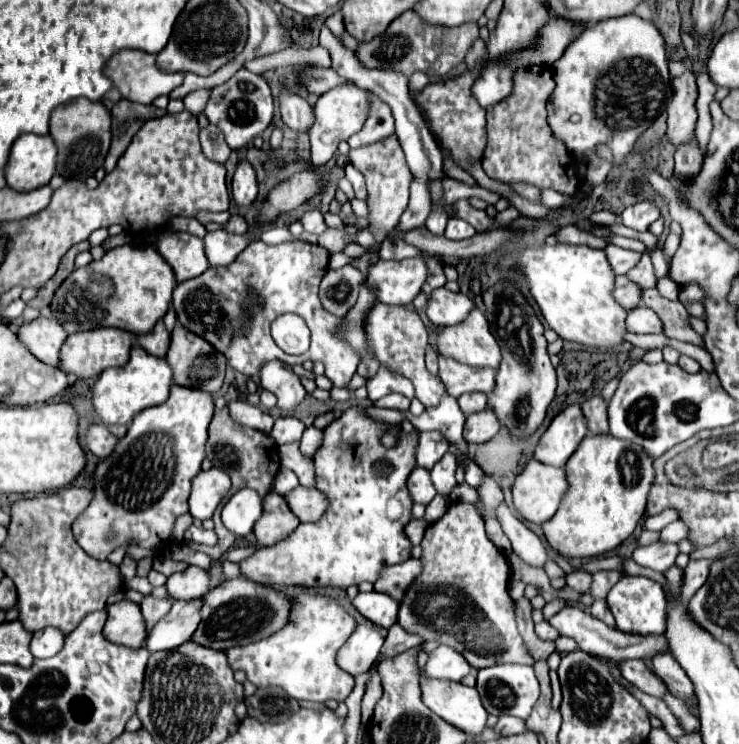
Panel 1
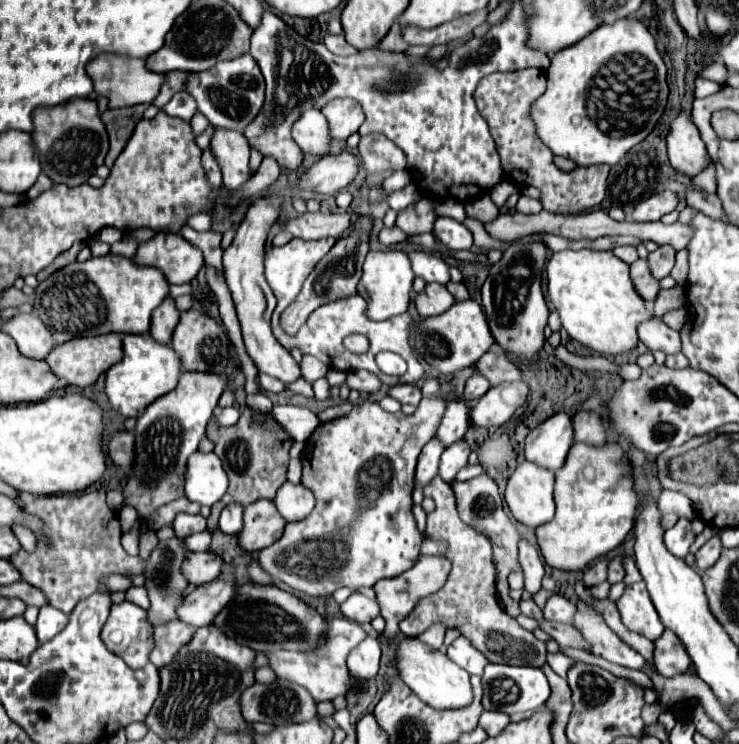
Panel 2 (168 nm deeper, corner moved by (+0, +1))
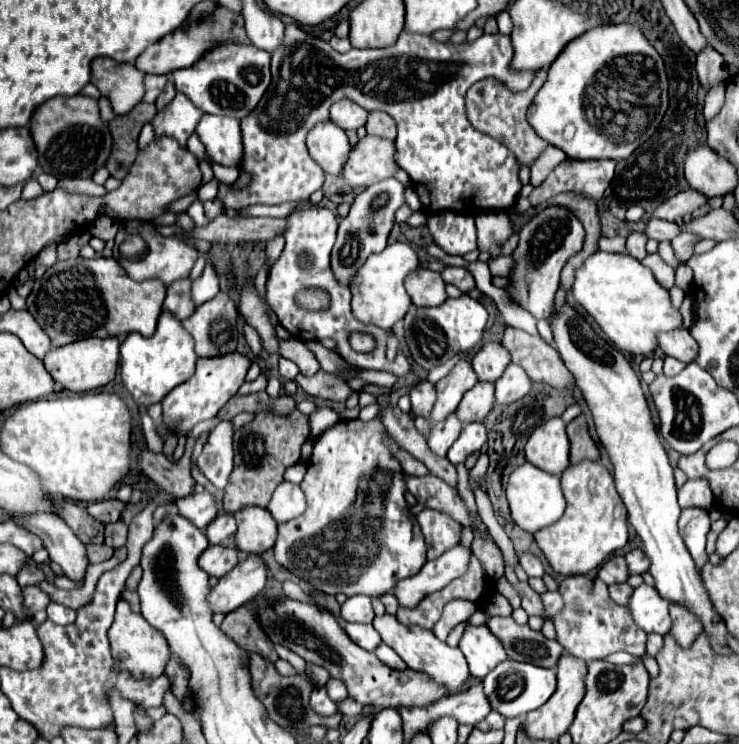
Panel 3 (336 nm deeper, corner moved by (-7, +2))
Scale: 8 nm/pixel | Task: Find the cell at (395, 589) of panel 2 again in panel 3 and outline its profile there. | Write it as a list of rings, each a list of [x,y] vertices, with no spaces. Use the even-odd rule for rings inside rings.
[[[456,545],[442,553],[438,559],[426,561],[420,573],[402,579],[394,585],[392,593],[396,595],[398,605],[408,609],[416,607],[426,595],[444,589],[452,579],[460,577],[466,571],[470,555],[472,555],[470,549]]]

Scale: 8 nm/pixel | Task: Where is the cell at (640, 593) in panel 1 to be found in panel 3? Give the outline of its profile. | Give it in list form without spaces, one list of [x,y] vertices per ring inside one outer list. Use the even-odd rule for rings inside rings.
[[[640,585],[634,589],[628,609],[632,613],[632,619],[640,629],[646,633],[658,633],[666,635],[670,631],[670,615],[668,615],[668,603],[656,593],[650,585]]]

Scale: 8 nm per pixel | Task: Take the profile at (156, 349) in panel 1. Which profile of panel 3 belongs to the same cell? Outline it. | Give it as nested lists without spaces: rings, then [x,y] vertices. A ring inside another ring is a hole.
[[[182,279],[182,281],[168,285],[162,309],[172,313],[180,321],[194,313],[196,305],[192,303],[192,297],[190,297],[190,279]]]

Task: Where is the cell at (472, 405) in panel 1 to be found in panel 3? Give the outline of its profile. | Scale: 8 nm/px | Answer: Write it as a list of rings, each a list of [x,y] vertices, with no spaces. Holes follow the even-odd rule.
[[[486,343],[472,359],[472,367],[478,375],[478,381],[496,383],[504,369],[510,363],[508,351],[500,343]]]

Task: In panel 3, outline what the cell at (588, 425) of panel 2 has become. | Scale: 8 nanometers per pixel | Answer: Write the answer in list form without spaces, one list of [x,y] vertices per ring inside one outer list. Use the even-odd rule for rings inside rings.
[[[578,415],[574,421],[570,421],[566,431],[568,431],[568,439],[570,439],[570,463],[578,463],[584,459],[592,459],[592,461],[600,459],[598,445],[590,437],[584,415]]]

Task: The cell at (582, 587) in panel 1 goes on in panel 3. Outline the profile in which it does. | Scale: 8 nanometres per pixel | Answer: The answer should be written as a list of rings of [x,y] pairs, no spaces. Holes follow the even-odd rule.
[[[610,557],[598,571],[598,579],[606,585],[612,583],[624,583],[628,579],[628,569],[624,557]]]

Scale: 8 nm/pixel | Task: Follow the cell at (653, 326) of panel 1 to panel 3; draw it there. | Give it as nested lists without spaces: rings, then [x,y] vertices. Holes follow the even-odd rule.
[[[686,327],[668,331],[668,333],[660,333],[658,347],[664,351],[664,355],[670,355],[684,363],[692,363],[698,355],[698,343]]]

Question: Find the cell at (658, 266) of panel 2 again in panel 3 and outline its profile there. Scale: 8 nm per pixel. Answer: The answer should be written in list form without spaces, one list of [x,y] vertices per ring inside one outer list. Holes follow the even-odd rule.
[[[680,233],[672,239],[672,249],[676,253],[676,259],[680,263],[686,263],[690,257],[692,257],[692,251],[694,251],[694,243],[700,241],[696,235],[690,235],[690,233]]]

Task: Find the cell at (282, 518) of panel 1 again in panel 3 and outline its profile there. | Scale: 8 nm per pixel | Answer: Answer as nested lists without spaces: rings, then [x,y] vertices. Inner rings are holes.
[[[244,507],[234,517],[238,523],[234,541],[242,553],[262,555],[274,547],[278,523],[264,507]]]

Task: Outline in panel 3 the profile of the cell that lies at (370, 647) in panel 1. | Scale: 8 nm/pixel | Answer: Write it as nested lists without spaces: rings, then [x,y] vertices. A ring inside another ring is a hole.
[[[380,643],[380,645],[376,647],[376,657],[378,657],[384,665],[388,665],[388,667],[392,667],[392,669],[398,669],[398,671],[406,669],[404,661],[402,661],[402,659],[394,653],[394,649],[390,649],[386,643]]]

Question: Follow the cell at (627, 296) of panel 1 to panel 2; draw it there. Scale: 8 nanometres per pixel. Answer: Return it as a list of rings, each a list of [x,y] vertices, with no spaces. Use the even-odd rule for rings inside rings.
[[[639,258],[637,262],[631,264],[631,278],[637,288],[637,292],[645,298],[645,302],[651,306],[659,294],[659,280],[651,274],[647,260]]]

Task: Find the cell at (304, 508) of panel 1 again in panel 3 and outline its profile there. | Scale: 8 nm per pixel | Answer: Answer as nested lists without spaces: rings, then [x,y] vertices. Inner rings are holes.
[[[280,483],[278,489],[272,495],[272,501],[268,505],[268,511],[272,513],[272,517],[278,523],[286,523],[294,517],[300,517],[306,509],[306,497],[304,491],[300,489],[300,485],[294,483]]]

